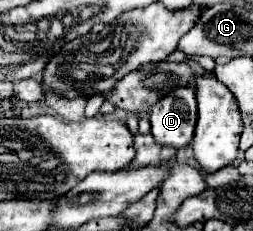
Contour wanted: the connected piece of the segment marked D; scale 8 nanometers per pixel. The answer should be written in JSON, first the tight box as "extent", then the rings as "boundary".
{"extent":[151,85,197,149],"boundary":[[[185,85],[171,91],[151,107],[151,135],[159,145],[183,149],[191,139],[197,123],[195,87]]]}

